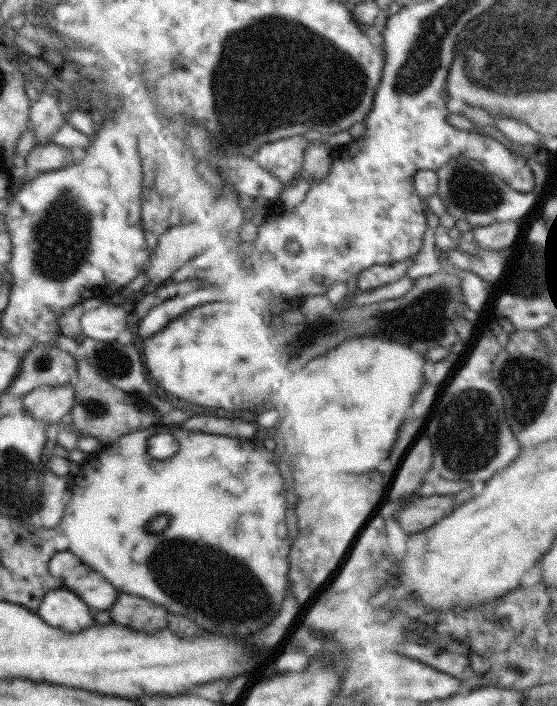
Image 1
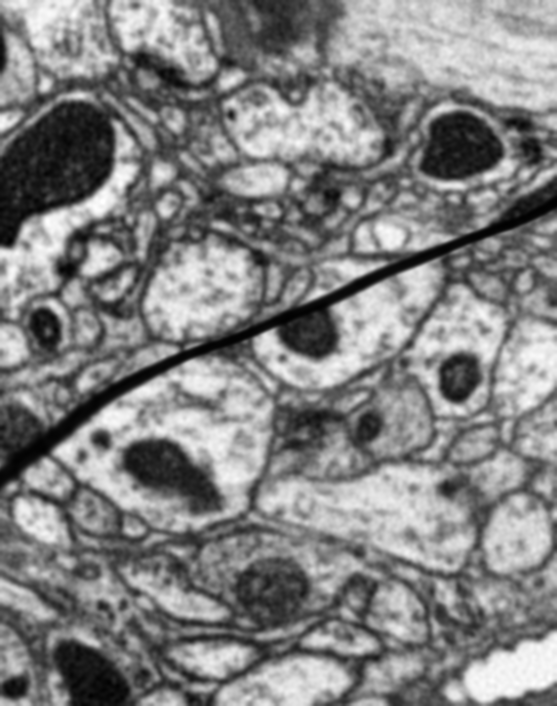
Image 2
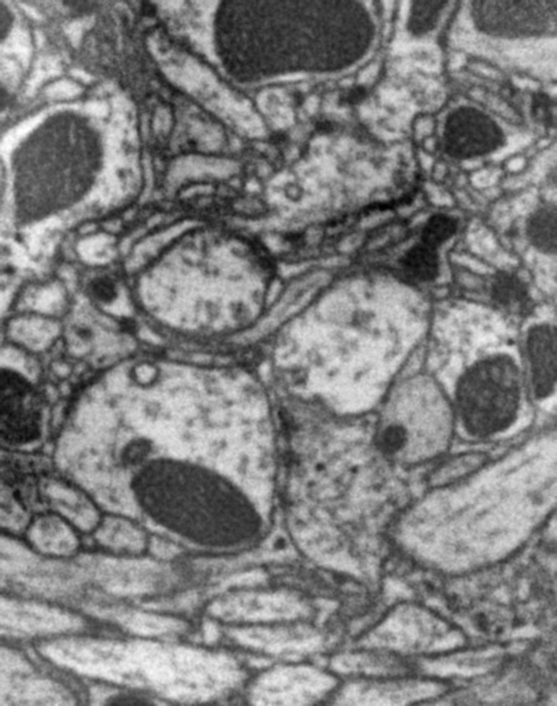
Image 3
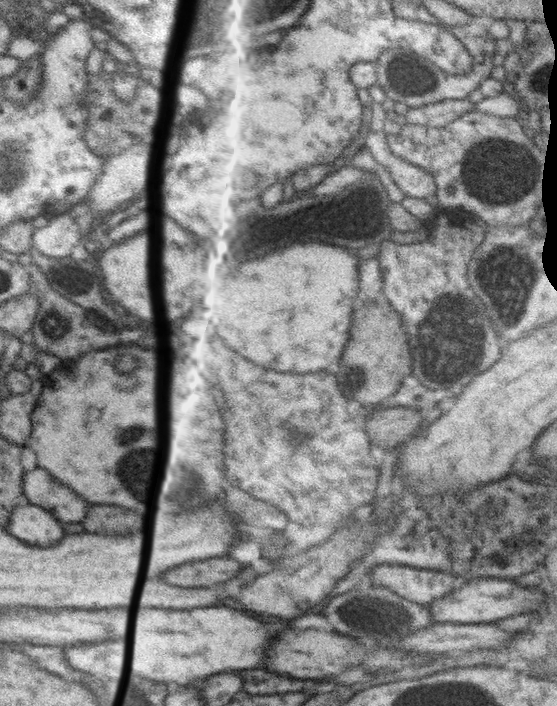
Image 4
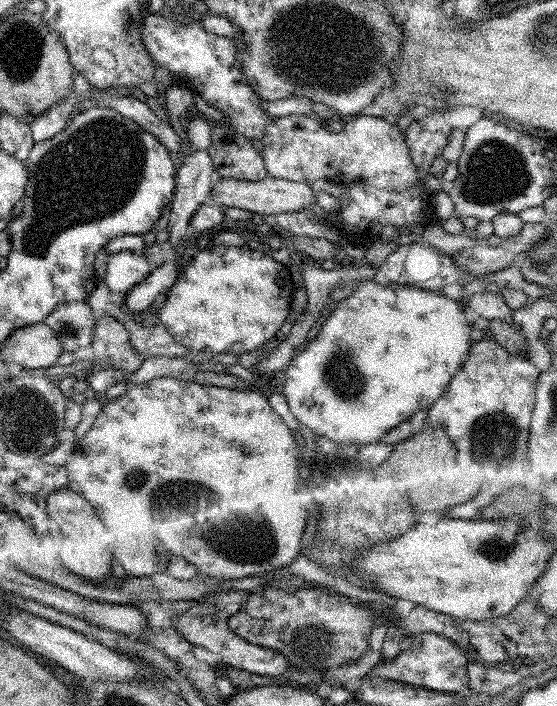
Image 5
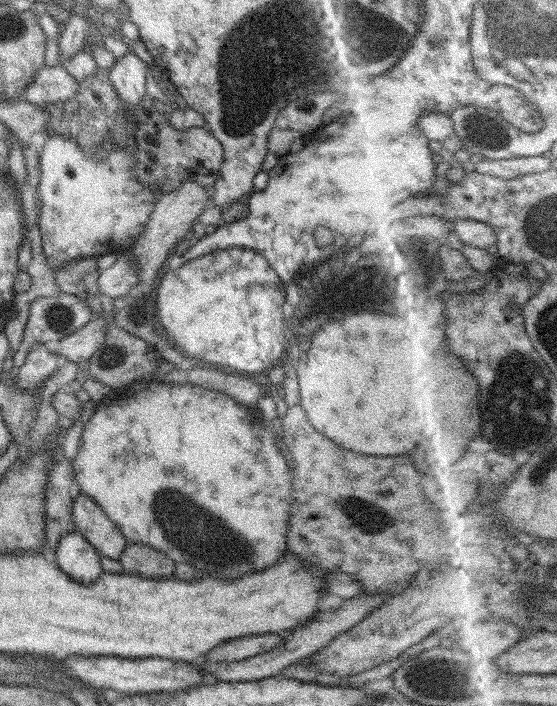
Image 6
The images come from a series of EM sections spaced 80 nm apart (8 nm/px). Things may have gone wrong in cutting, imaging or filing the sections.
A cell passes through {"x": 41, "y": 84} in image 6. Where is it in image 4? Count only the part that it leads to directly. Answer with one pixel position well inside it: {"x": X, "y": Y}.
{"x": 0, "y": 67}

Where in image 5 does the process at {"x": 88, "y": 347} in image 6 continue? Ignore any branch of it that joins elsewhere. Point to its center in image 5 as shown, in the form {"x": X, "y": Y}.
{"x": 36, "y": 347}

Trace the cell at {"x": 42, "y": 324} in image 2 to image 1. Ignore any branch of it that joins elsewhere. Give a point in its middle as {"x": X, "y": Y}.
{"x": 46, "y": 365}

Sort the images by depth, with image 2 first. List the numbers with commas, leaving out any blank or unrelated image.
2, 5, 3, 1, 4, 6

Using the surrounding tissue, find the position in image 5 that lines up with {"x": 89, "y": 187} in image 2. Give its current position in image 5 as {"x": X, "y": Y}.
{"x": 120, "y": 203}

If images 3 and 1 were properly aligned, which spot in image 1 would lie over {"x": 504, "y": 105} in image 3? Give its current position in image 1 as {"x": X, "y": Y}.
{"x": 503, "y": 162}

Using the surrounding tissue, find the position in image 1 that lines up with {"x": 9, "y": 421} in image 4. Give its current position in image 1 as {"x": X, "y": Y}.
{"x": 40, "y": 501}

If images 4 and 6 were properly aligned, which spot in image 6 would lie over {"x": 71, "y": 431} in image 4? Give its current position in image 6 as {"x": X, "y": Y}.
{"x": 116, "y": 460}

